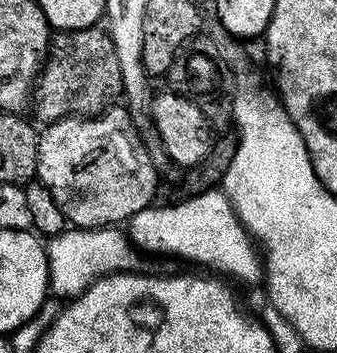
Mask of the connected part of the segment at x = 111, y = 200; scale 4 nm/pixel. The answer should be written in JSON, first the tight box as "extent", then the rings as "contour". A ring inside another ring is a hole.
{"extent":[37,107,158,228],"contour":[[[125,107],[122,108],[107,108],[101,116],[89,118],[68,116],[47,123],[39,131],[37,183],[44,185],[52,194],[52,198],[56,198],[56,206],[60,206],[67,221],[75,228],[118,226],[123,223],[121,220],[126,220],[129,216],[137,217],[155,203],[158,168],[147,145],[138,137],[138,132],[130,121],[131,113]]]}

